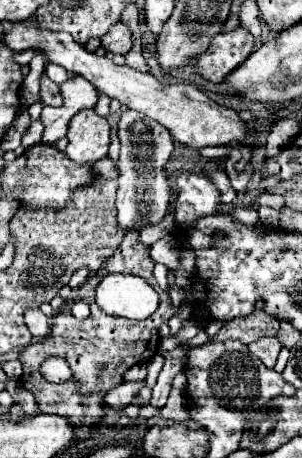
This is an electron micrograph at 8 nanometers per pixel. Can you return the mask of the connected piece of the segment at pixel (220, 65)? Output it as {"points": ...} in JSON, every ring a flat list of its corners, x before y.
{"points":[[239,26,233,32,217,34,215,38,211,38,209,48,195,60,193,66,205,80,221,84,225,82,227,74,231,74,231,70,235,70,249,58,253,48,255,38]]}

